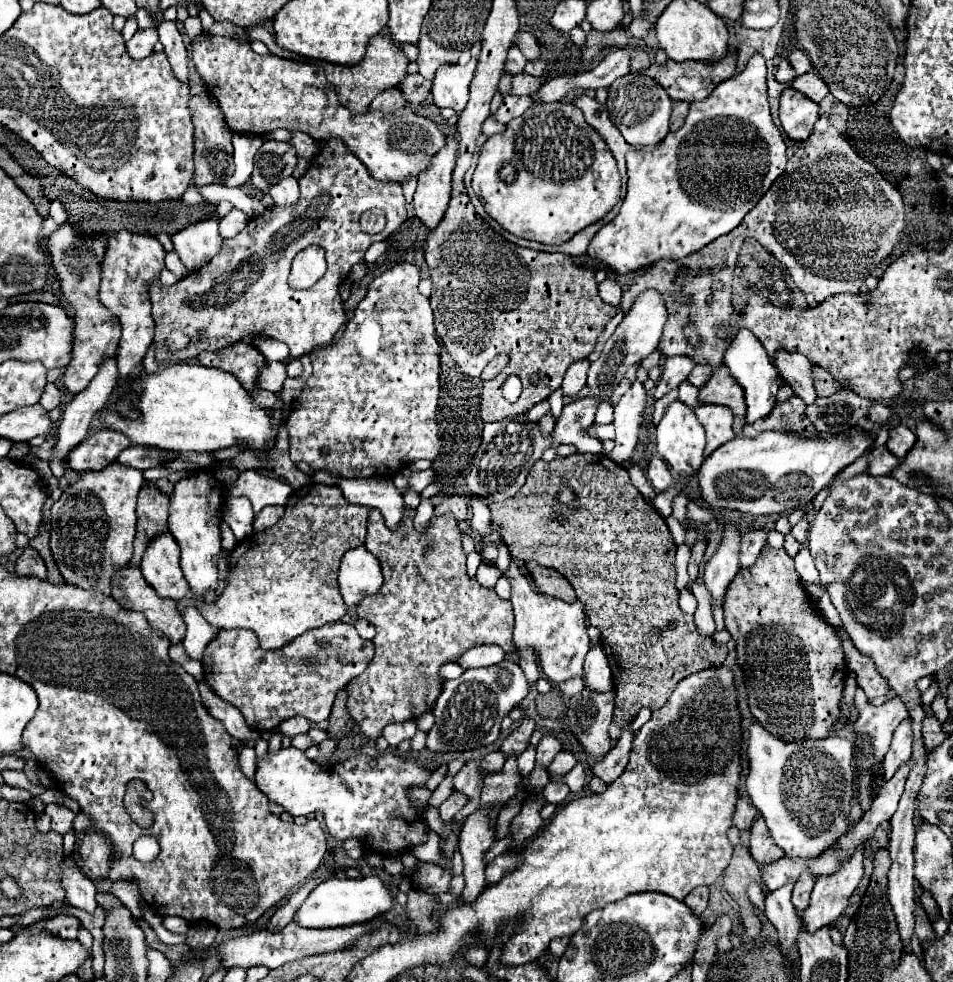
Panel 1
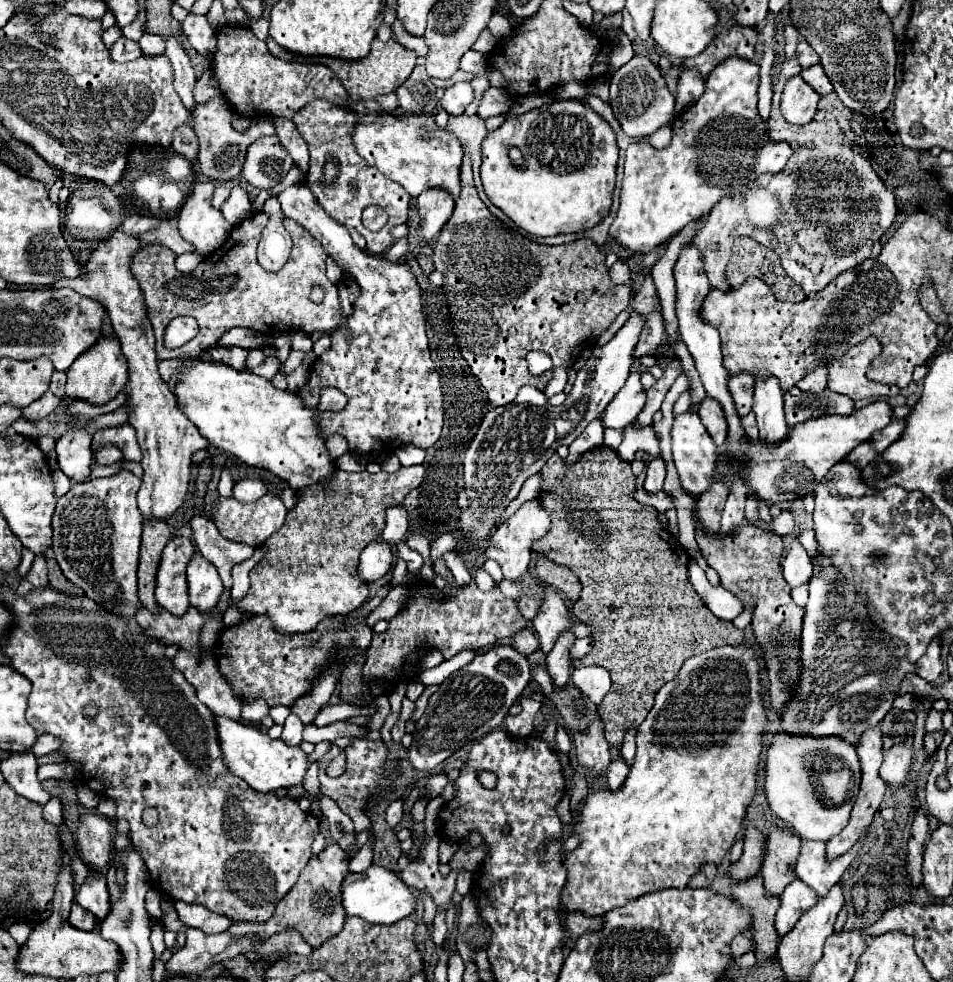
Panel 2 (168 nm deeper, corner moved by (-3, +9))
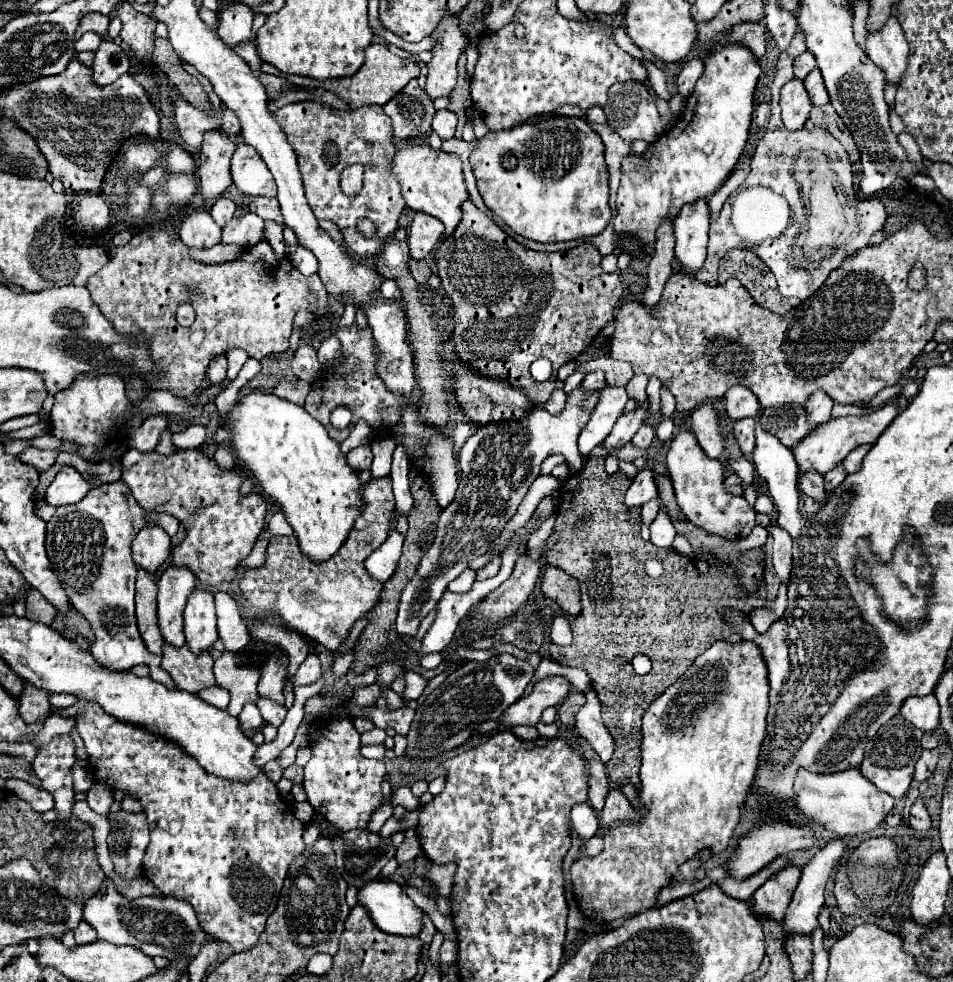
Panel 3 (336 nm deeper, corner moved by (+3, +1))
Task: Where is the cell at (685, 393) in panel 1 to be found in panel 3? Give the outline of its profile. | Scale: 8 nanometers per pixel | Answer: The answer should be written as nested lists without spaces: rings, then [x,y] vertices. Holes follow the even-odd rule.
[[[662,419],[656,427],[656,437],[660,441],[670,441],[672,439],[672,433],[674,433],[674,423],[672,419]]]

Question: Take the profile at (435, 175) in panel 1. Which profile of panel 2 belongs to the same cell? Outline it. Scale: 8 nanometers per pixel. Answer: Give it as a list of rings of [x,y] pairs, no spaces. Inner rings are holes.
[[[434,187],[434,189],[420,193],[416,198],[416,203],[420,219],[422,219],[422,223],[420,223],[422,233],[430,241],[438,235],[442,225],[452,215],[452,209],[454,209],[452,193],[442,187]]]

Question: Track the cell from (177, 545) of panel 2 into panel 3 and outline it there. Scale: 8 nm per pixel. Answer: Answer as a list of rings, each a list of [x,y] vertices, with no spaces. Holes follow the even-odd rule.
[[[168,567],[158,581],[158,625],[172,647],[184,645],[182,613],[196,589],[196,577],[182,567]]]

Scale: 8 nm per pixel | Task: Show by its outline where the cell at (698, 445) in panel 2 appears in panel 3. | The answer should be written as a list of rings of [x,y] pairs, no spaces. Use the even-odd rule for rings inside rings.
[[[682,431],[672,439],[666,465],[674,485],[676,501],[690,523],[704,529],[710,535],[720,535],[726,539],[742,539],[752,533],[752,529],[756,527],[754,507],[742,495],[730,495],[726,491],[724,463],[708,459],[692,433]]]

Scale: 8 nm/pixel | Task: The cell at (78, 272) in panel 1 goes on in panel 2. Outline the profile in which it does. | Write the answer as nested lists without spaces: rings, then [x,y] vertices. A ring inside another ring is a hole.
[[[100,335],[100,339],[86,353],[82,353],[68,369],[66,395],[72,399],[86,399],[94,405],[102,405],[114,399],[122,391],[124,383],[126,383],[126,361],[122,359],[120,341],[116,339],[116,335]]]

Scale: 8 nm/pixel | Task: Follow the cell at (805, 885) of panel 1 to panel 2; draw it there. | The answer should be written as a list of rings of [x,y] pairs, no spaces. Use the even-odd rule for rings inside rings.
[[[800,879],[792,881],[780,895],[782,905],[776,913],[776,923],[774,923],[776,931],[780,935],[790,931],[794,927],[794,923],[800,919],[802,911],[806,911],[814,905],[814,899],[818,899],[818,895],[814,893],[814,889],[810,885],[802,883]]]

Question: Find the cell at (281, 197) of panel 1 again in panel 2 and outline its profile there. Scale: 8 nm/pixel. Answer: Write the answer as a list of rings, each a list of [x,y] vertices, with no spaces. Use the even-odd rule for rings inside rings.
[[[300,181],[300,183],[290,185],[288,189],[284,189],[284,191],[278,195],[278,201],[280,201],[282,211],[286,213],[286,217],[290,217],[290,219],[298,221],[302,227],[306,227],[306,229],[322,243],[324,251],[342,267],[342,271],[350,273],[350,275],[358,281],[358,285],[360,285],[360,297],[358,297],[356,303],[354,303],[354,313],[348,317],[348,321],[346,321],[344,327],[340,327],[338,331],[332,333],[332,345],[330,345],[330,349],[324,351],[324,353],[314,361],[314,365],[310,367],[308,383],[298,391],[298,395],[300,395],[302,401],[304,401],[304,407],[308,407],[310,411],[314,411],[316,405],[318,405],[320,391],[322,391],[324,387],[336,387],[338,391],[342,391],[342,393],[348,397],[348,405],[346,405],[342,411],[338,411],[338,413],[318,413],[316,423],[318,423],[320,433],[322,433],[324,437],[330,437],[330,435],[334,435],[334,433],[340,433],[342,437],[346,437],[346,441],[348,441],[348,453],[352,453],[352,455],[366,455],[366,457],[390,455],[390,453],[394,453],[400,445],[404,445],[404,443],[412,443],[412,445],[416,445],[416,447],[420,447],[420,449],[430,449],[430,447],[440,439],[440,433],[442,433],[442,427],[444,427],[444,395],[442,395],[440,375],[436,373],[436,367],[434,367],[434,363],[432,363],[432,359],[430,359],[430,347],[428,347],[428,337],[426,337],[426,319],[424,319],[424,313],[422,313],[422,291],[420,291],[420,287],[418,287],[416,275],[412,273],[412,269],[408,267],[408,263],[394,263],[394,261],[380,259],[380,257],[374,257],[374,255],[368,255],[368,253],[360,251],[360,249],[352,243],[350,233],[348,233],[342,225],[338,225],[332,217],[328,217],[328,215],[316,205],[316,199],[314,199],[314,195],[310,193],[310,189],[306,187],[306,183]]]

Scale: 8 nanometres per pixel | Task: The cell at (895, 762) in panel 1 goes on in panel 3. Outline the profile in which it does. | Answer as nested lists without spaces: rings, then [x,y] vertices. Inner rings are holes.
[[[896,715],[886,725],[882,725],[878,729],[878,733],[868,741],[868,745],[864,749],[864,761],[860,765],[862,775],[868,781],[872,781],[880,791],[892,795],[894,799],[900,799],[908,791],[908,787],[914,779],[914,765],[922,753],[920,737],[922,737],[920,729],[916,729],[904,717]]]

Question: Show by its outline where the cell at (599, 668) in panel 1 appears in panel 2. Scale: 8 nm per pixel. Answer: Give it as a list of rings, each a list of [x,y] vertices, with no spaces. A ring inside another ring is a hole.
[[[590,665],[590,667],[580,667],[572,673],[572,681],[578,689],[588,695],[590,701],[600,705],[604,695],[610,691],[610,673],[600,667],[600,665]]]

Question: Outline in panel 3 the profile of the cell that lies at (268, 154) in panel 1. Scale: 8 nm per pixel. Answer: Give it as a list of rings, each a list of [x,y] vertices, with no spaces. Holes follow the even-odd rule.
[[[238,143],[232,161],[230,161],[232,181],[234,185],[246,193],[246,195],[264,195],[264,197],[276,197],[276,183],[272,173],[268,171],[266,163],[256,155],[256,151],[246,145]]]

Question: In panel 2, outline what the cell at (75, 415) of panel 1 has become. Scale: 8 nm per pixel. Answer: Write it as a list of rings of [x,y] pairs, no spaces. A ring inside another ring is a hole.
[[[66,423],[66,433],[56,439],[56,455],[60,469],[72,481],[84,481],[90,473],[92,435],[84,429],[82,423]]]

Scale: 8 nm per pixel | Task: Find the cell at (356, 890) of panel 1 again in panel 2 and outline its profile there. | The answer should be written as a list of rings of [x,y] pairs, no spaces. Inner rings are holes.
[[[372,865],[368,871],[362,873],[348,873],[342,881],[340,893],[346,915],[356,915],[368,923],[386,923],[386,925],[396,923],[408,917],[416,905],[416,899],[410,893],[410,889],[404,885],[404,881],[398,879],[392,871],[376,865]]]

